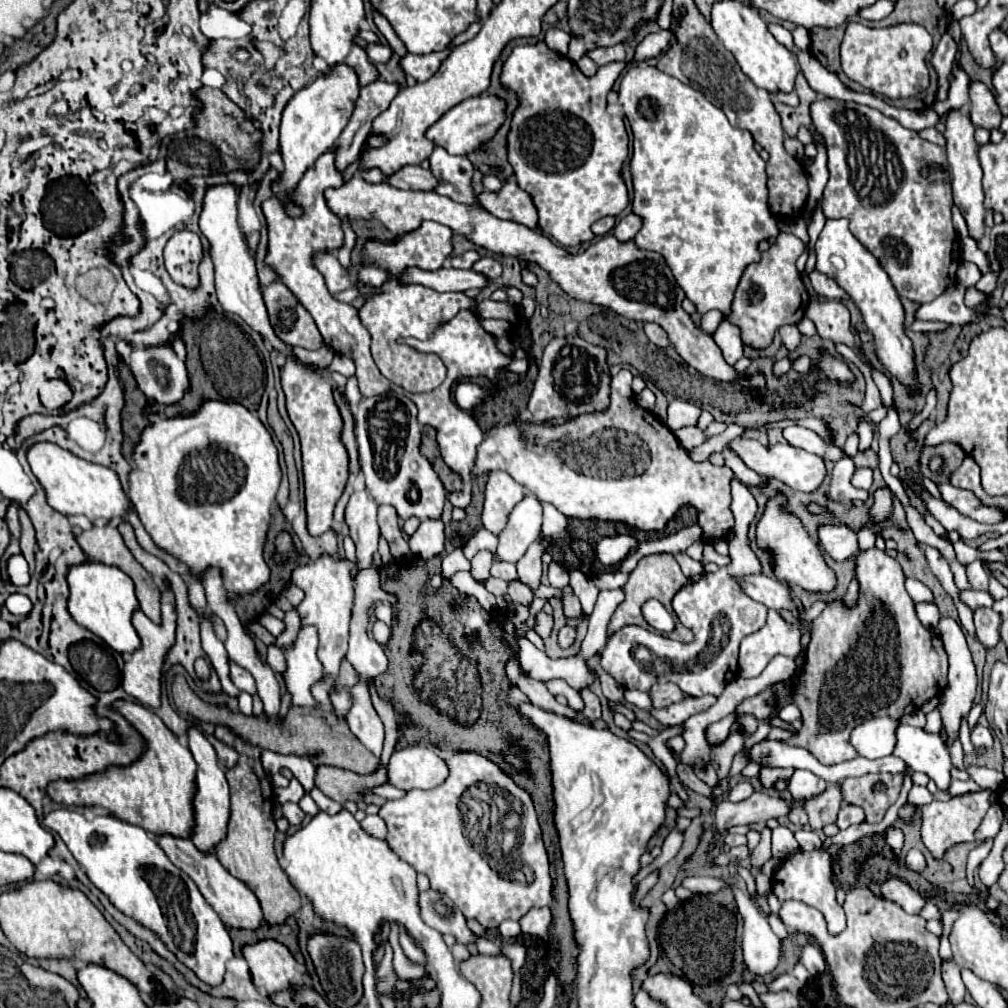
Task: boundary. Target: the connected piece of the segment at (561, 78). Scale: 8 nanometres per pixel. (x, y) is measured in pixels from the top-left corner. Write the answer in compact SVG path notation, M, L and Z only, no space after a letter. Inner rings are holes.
M545 42L523 44L513 48L507 58L501 82L521 96L521 106L513 114L509 132L509 164L515 170L519 186L531 194L539 212L537 230L555 238L561 246L577 246L593 240L591 226L603 216L619 216L629 204L627 188L621 180L621 164L627 158L627 132L623 118L607 112L607 94L615 80L625 70L627 62L611 62L597 70L595 76L585 76L569 58L547 48Z

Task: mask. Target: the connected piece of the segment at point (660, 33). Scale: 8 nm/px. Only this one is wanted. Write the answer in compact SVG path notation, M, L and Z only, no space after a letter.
M667 28L667 30L657 30L653 34L647 34L635 48L635 60L637 62L643 62L643 60L649 60L649 58L657 58L659 54L663 54L669 46L669 42L673 40L673 30Z

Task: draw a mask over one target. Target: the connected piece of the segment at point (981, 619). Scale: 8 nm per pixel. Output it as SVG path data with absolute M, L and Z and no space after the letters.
M983 608L975 612L975 628L977 628L977 638L981 644L987 648L993 648L999 642L999 622L1001 616L993 612L991 608Z

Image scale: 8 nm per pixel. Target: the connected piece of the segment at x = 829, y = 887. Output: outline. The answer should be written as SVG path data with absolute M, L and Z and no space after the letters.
M819 848L813 852L795 852L793 856L785 858L773 872L771 886L773 886L773 892L779 898L779 902L799 900L799 902L805 902L805 904L817 908L819 912L823 912L829 934L837 936L845 930L845 912L835 902L835 884L831 878L831 856L827 850Z

